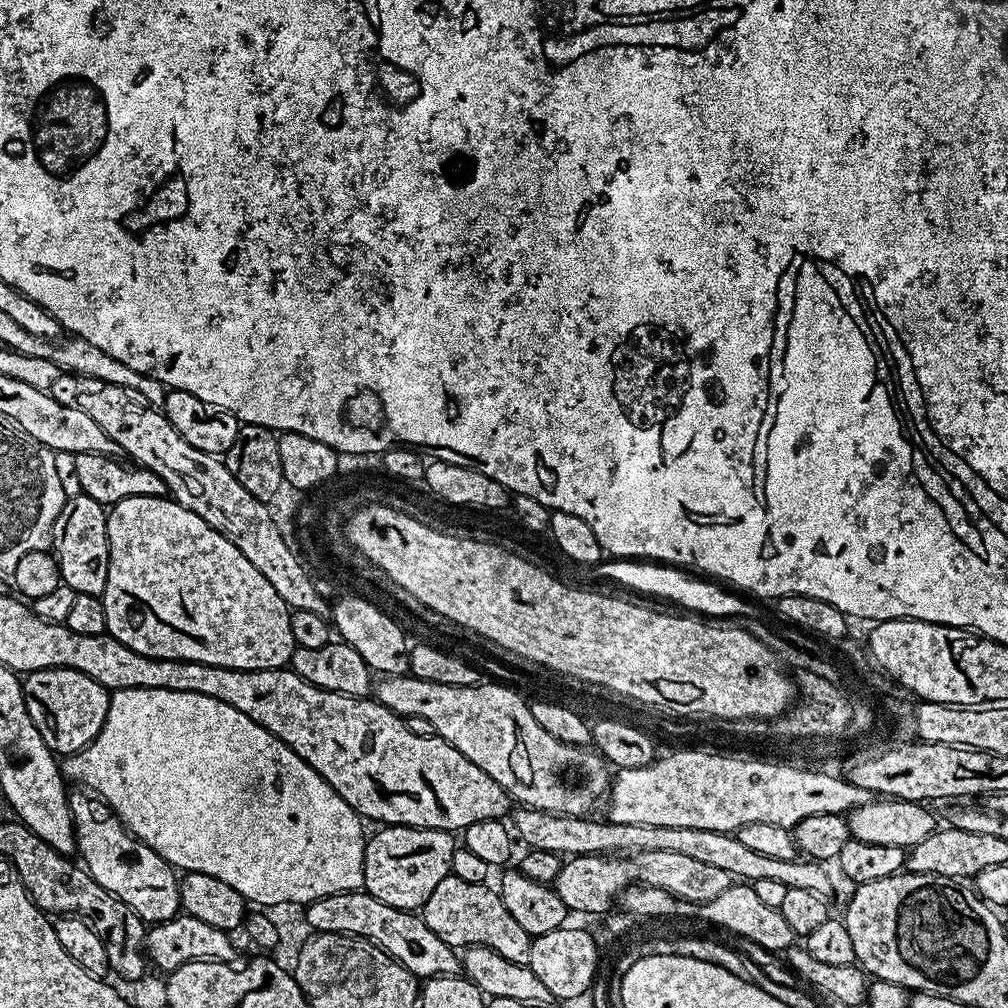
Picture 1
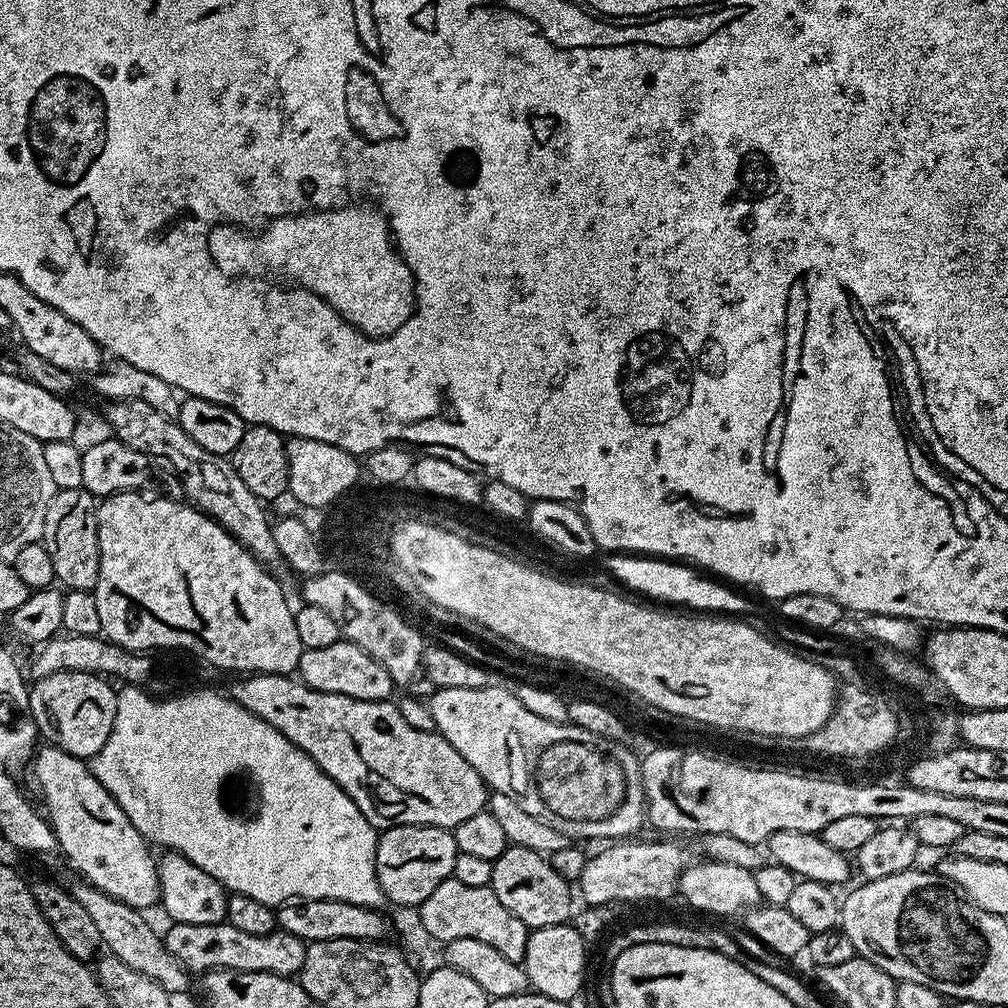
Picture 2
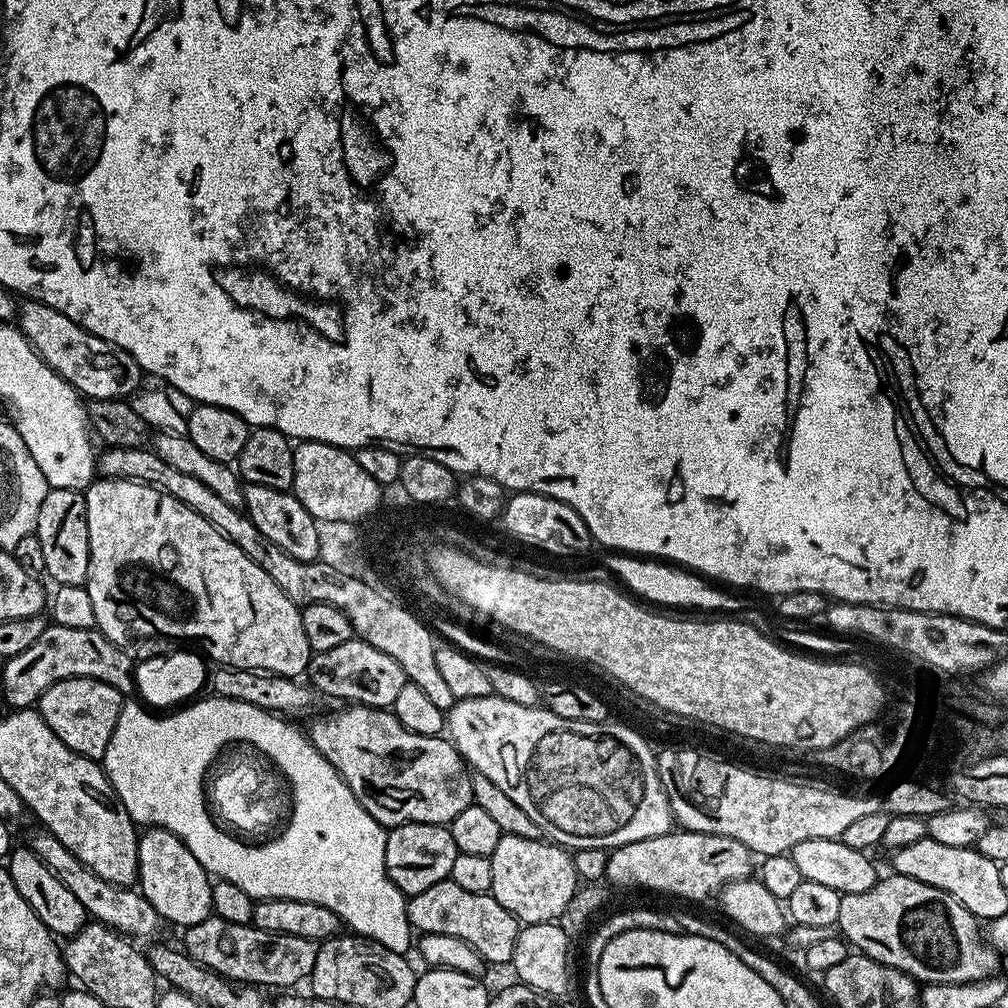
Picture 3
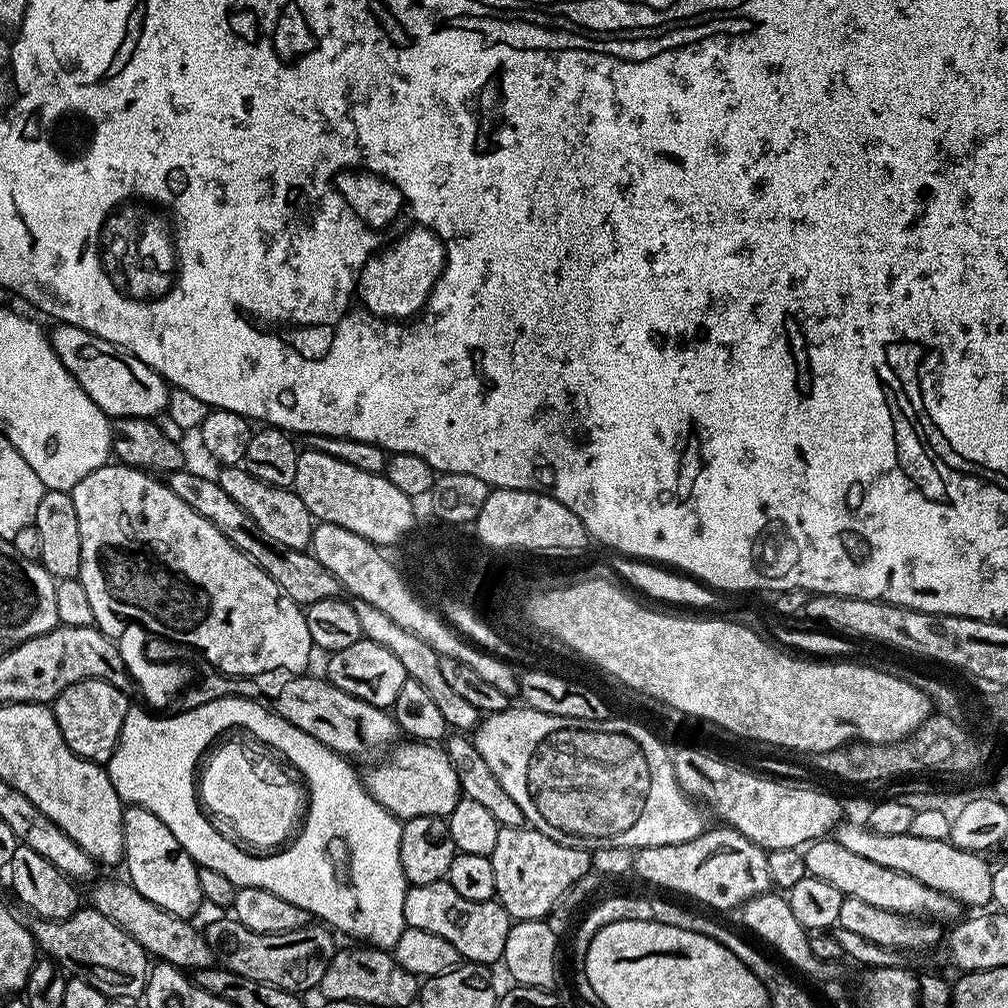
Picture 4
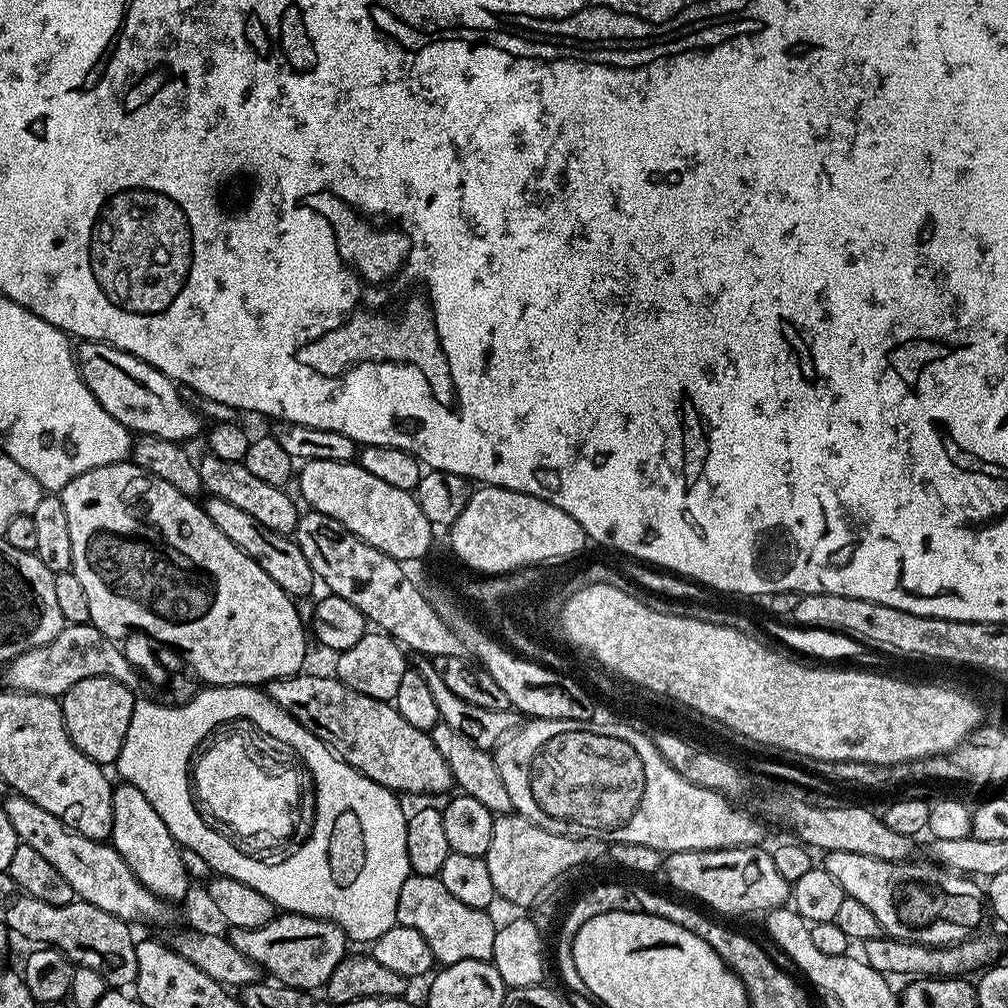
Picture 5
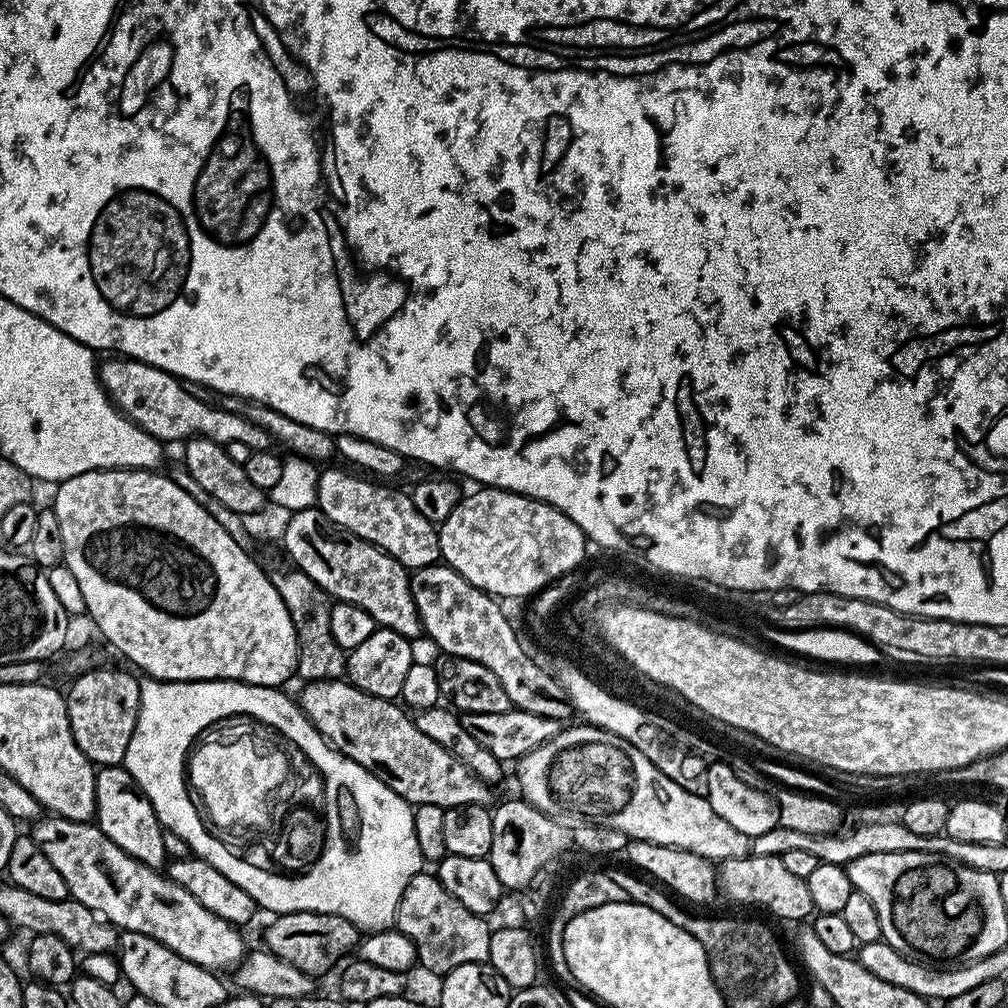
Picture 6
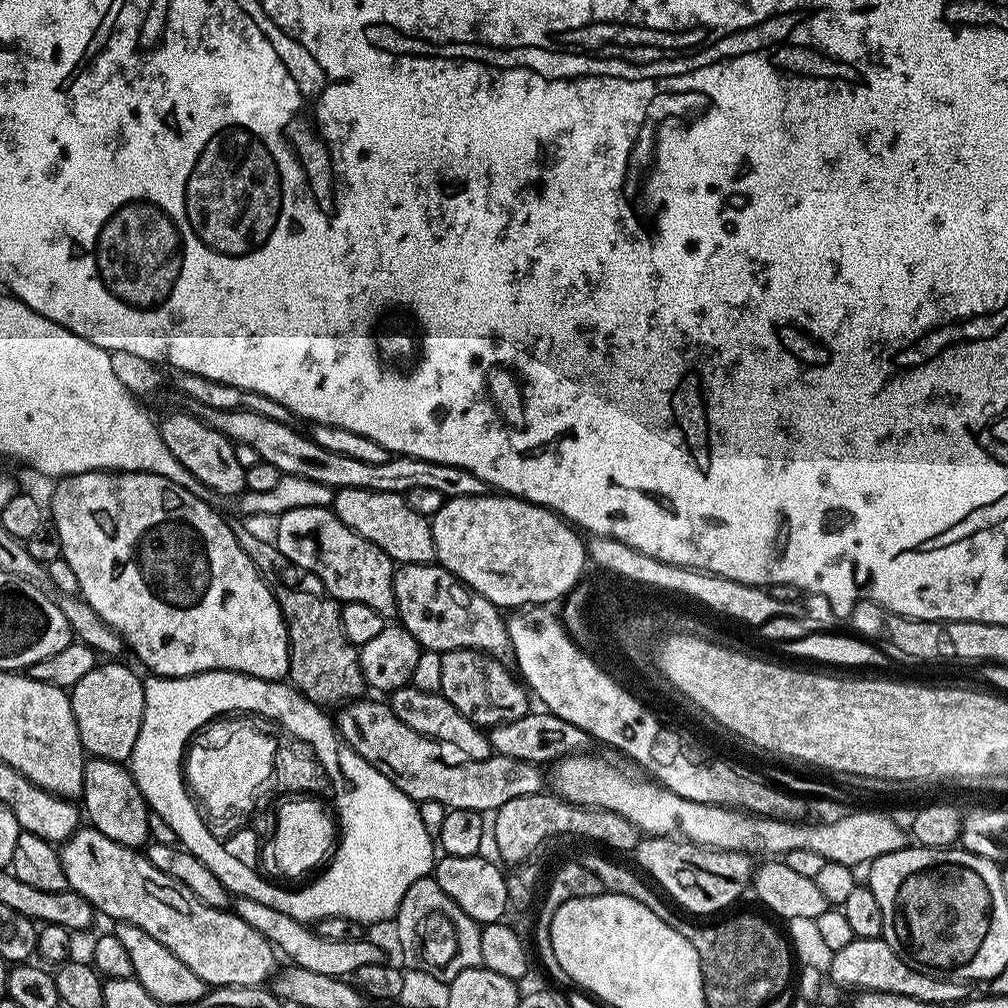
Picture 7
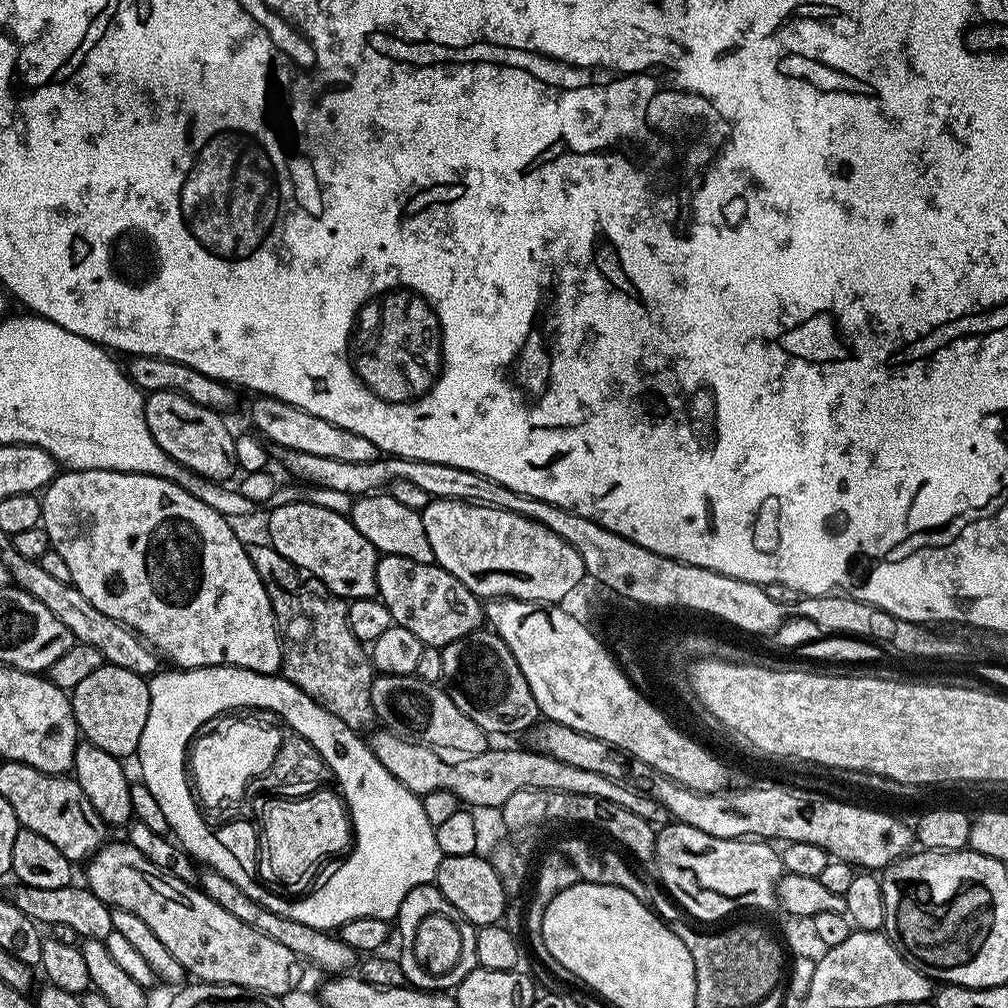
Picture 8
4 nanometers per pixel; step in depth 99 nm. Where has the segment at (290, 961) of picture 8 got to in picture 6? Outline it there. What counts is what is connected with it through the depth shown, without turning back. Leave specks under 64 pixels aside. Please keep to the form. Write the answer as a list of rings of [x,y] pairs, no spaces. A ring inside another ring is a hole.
[[[44,814],[31,825],[31,828],[33,842],[40,847],[42,854],[46,854],[46,858],[50,858],[54,870],[62,874],[62,882],[66,882],[69,897],[82,902],[82,906],[95,912],[107,923],[126,932],[146,934],[162,942],[182,958],[203,968],[232,970],[244,959],[246,947],[244,948],[244,940],[240,937],[241,929],[237,925],[228,924],[222,918],[210,914],[210,910],[206,910],[206,906],[202,906],[202,902],[198,902],[194,894],[182,890],[182,886],[167,879],[163,871],[130,858],[130,854],[114,846],[114,842],[110,842],[110,838],[106,838],[106,834],[102,834],[102,830],[95,823],[74,822],[55,814]]]

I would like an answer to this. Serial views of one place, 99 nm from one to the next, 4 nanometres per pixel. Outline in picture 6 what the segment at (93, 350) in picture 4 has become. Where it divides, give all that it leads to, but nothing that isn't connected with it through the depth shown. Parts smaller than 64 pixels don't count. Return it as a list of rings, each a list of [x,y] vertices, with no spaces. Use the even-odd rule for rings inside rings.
[[[112,359],[116,360],[108,360],[105,364],[103,361],[98,368],[104,391],[132,423],[146,430],[146,434],[156,440],[183,442],[191,440],[193,436],[201,436],[225,446],[230,442],[242,442],[250,446],[252,452],[267,452],[273,447],[272,435],[262,430],[262,426],[254,426],[254,422],[242,418],[242,414],[221,408],[219,403],[207,404],[206,401],[199,400],[194,393],[187,392],[192,390],[169,372],[144,364],[140,360]]]

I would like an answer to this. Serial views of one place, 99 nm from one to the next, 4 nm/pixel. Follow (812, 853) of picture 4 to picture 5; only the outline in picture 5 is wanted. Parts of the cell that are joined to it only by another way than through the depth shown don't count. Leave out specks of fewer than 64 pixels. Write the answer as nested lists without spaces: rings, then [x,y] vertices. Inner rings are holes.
[[[846,850],[827,853],[823,859],[822,867],[840,883],[845,896],[862,902],[862,906],[866,906],[866,910],[874,914],[877,925],[894,940],[909,940],[911,944],[929,946],[940,946],[948,941],[956,942],[965,935],[964,928],[978,927],[980,915],[986,912],[981,885],[979,888],[975,884],[977,883],[975,879],[951,871],[936,862],[919,864],[916,858],[886,862],[878,858],[870,858],[866,854],[850,854]]]

